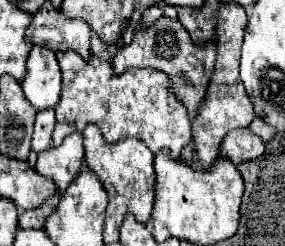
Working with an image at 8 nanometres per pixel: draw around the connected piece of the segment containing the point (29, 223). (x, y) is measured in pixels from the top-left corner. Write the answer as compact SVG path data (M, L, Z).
M49 201L43 203L43 207L35 207L35 211L21 211L19 213L19 227L23 227L23 229L41 229L51 211L53 211L53 205Z

